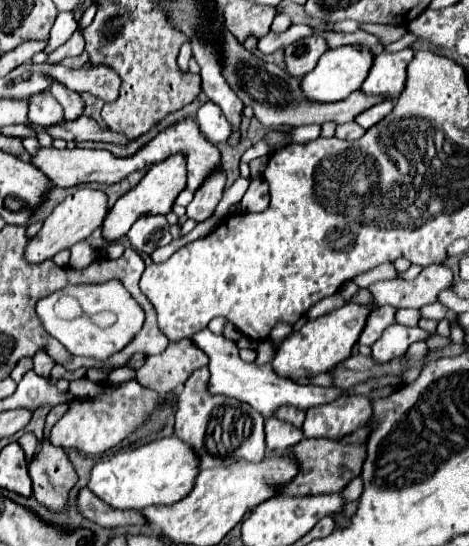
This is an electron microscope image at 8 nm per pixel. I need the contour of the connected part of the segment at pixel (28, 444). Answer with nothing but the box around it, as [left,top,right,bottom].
[20,433,38,463]

